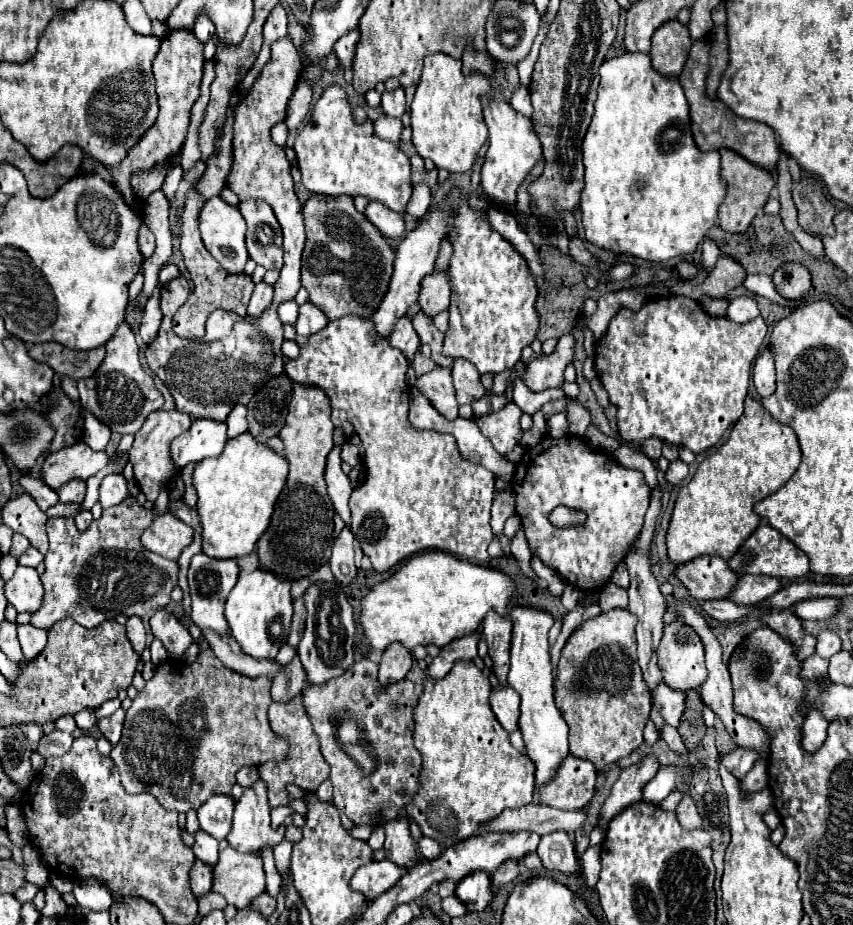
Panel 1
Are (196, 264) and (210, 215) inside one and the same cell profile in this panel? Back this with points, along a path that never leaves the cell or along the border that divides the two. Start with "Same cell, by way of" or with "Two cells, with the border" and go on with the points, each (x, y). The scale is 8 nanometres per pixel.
Two cells, with the border (205, 201), (198, 219), (198, 227), (204, 247), (228, 273), (242, 273)

